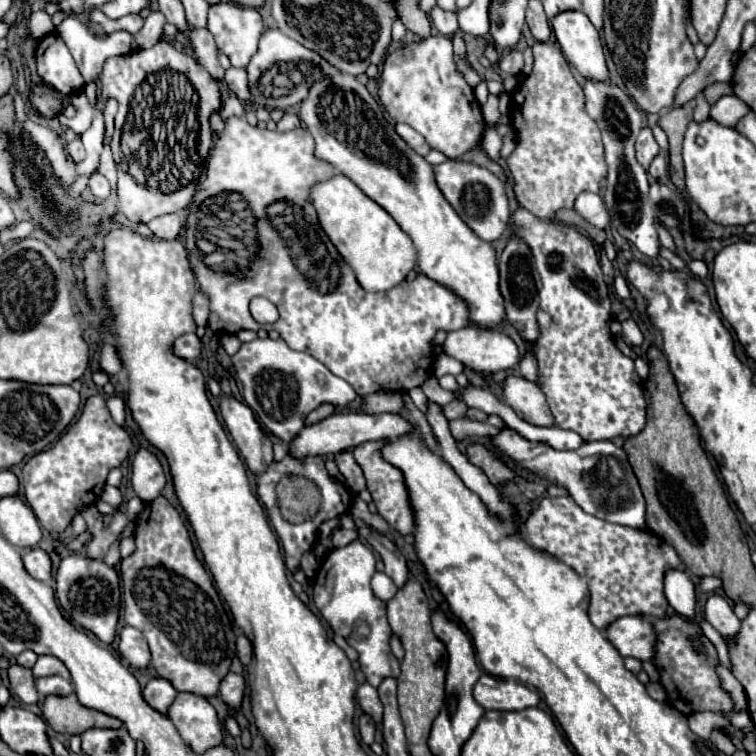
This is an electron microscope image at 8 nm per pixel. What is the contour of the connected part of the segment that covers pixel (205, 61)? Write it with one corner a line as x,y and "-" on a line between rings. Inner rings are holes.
191,30
189,34
189,48
193,50
193,58
199,60
199,64
213,76
213,78
223,78
225,70
221,68
217,60
217,46
209,30

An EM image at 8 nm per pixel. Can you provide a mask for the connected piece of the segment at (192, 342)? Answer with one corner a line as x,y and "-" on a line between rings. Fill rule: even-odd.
183,334
183,336
179,336
179,338
173,342
171,350
173,350
175,356
191,362
191,360
195,360
195,358
199,356
199,352
201,352
201,340
197,338
197,334

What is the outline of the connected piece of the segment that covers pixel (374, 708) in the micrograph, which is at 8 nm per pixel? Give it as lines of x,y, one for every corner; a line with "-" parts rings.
365,682
357,688
357,700
359,700
359,706
363,708
363,712
367,712
377,724
381,724
383,706
381,706
381,700
377,696
377,690
371,684

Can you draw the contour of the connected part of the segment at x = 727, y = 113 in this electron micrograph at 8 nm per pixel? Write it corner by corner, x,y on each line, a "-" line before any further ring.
725,96
721,98
721,106
713,106
711,110
711,118
725,124
725,126
731,126
735,128
735,124
749,112
749,106
739,100
737,96

